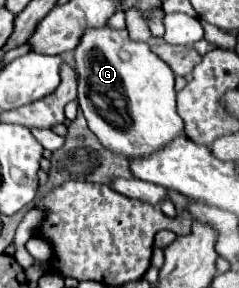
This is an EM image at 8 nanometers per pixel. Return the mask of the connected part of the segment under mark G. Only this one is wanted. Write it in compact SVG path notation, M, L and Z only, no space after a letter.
M88 27L74 49L74 61L80 109L106 149L124 157L144 157L184 131L184 121L176 111L174 73L150 51L148 43L130 39L126 29Z

